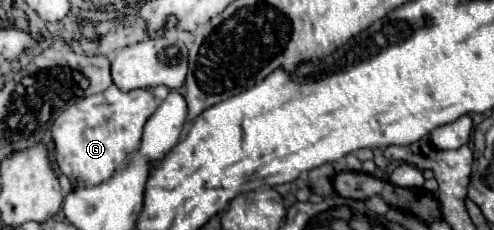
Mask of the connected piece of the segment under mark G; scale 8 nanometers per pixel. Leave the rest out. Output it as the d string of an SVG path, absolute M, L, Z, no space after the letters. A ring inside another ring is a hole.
M116 86L78 100L72 104L72 108L66 108L52 126L56 160L62 174L66 174L76 188L106 182L140 148L142 128L156 108L158 100L152 96L152 92L132 90L126 94Z

